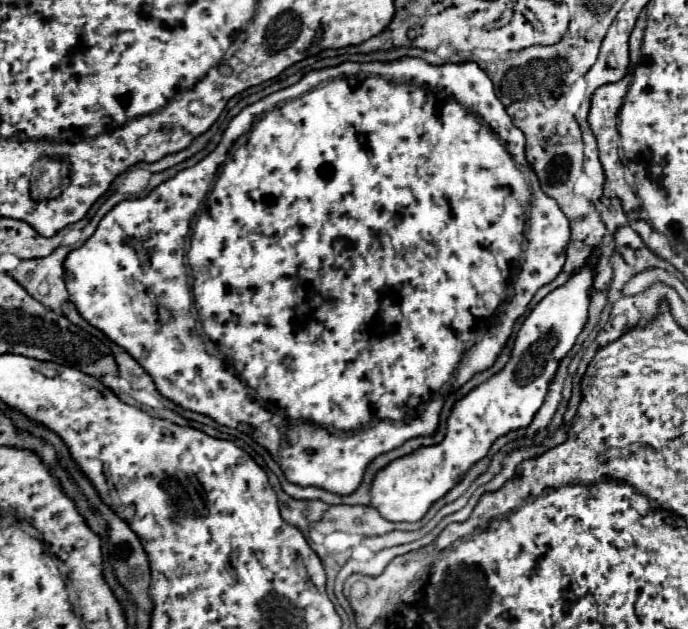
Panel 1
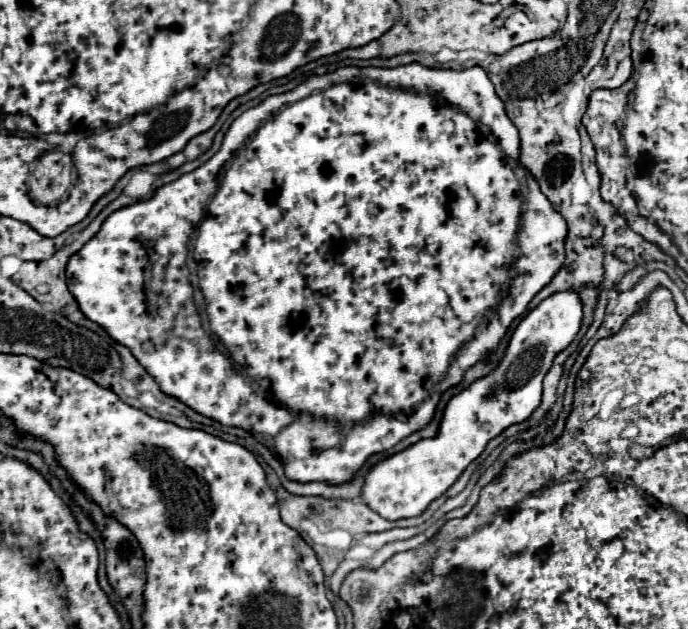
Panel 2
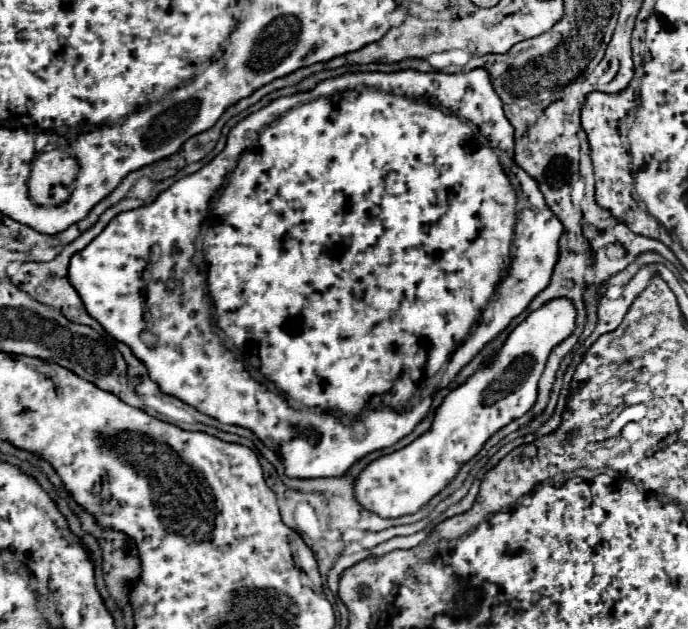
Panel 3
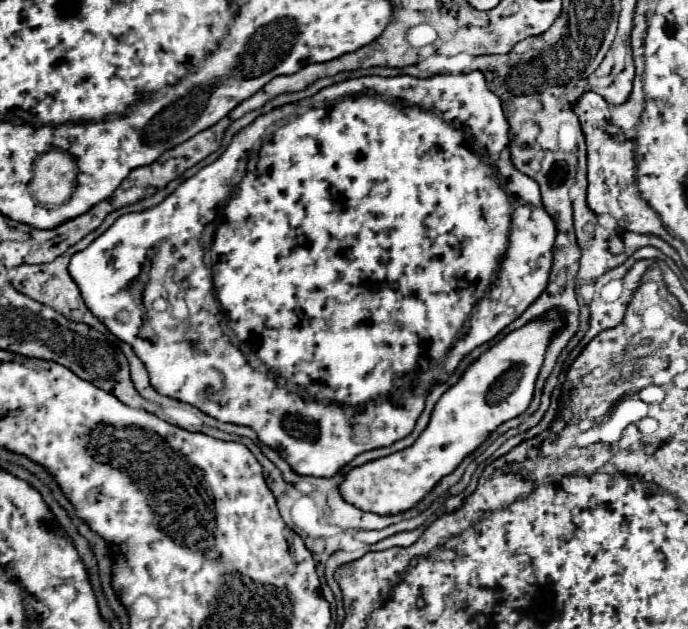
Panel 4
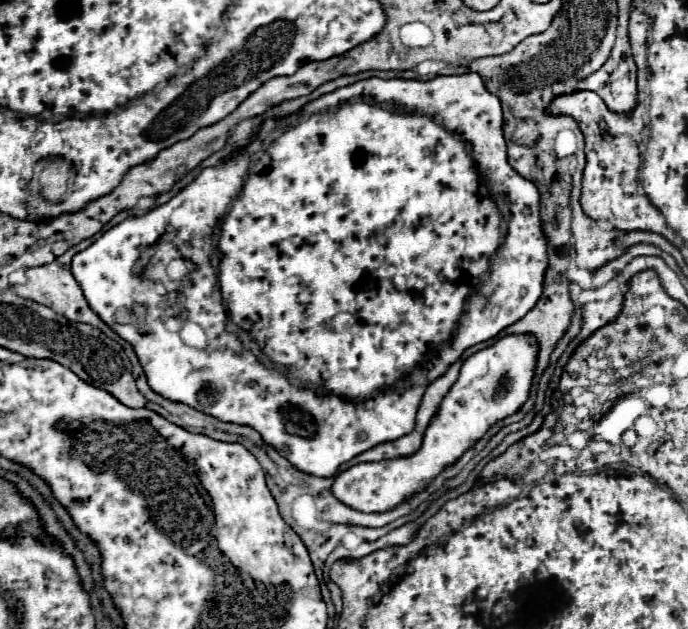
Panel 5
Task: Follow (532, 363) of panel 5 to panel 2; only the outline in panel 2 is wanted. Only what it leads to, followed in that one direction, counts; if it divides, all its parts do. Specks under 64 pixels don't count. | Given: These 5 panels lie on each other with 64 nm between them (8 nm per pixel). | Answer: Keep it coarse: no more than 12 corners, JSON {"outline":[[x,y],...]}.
{"outline":[[576,290],[542,300],[504,360],[454,396],[440,434],[376,464],[362,500],[420,516],[502,430],[582,324]]}

